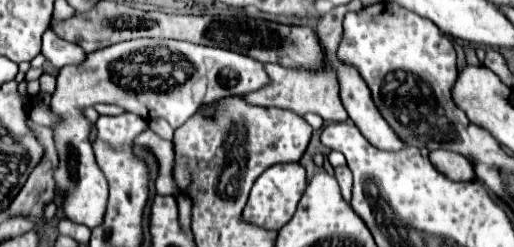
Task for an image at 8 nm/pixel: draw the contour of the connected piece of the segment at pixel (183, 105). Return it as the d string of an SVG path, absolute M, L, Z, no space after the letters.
M152 37L116 43L96 53L88 53L86 61L80 65L62 67L56 75L56 91L52 93L50 103L60 121L50 129L58 151L54 181L62 195L66 219L96 227L104 217L108 199L106 179L96 167L90 147L90 131L94 129L94 123L84 115L84 109L94 107L96 103L106 103L134 111L146 119L180 117L182 125L196 113L200 105L222 97L248 93L266 83L268 77L264 73L264 65L252 57L188 41Z

